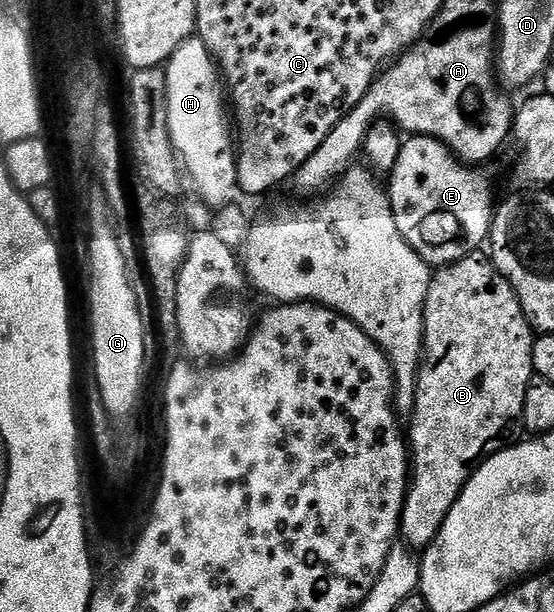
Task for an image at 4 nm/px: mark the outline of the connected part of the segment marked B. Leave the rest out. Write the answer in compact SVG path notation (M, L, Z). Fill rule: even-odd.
M471 255L459 261L439 268L431 276L430 290L426 296L426 305L422 308L422 318L426 324L424 338L424 360L421 362L417 375L417 389L415 391L414 412L412 421L414 426L408 429L408 441L412 446L412 484L406 490L406 505L402 509L402 523L400 537L404 542L415 545L419 551L425 550L434 540L452 507L458 501L462 488L472 479L472 475L486 461L487 457L496 455L500 450L507 448L515 440L514 432L522 425L522 412L524 411L524 395L528 391L530 381L536 376L533 365L533 345L536 334L526 322L524 311L516 299L516 293L508 283L508 279L501 277L494 268L493 260L482 255Z

